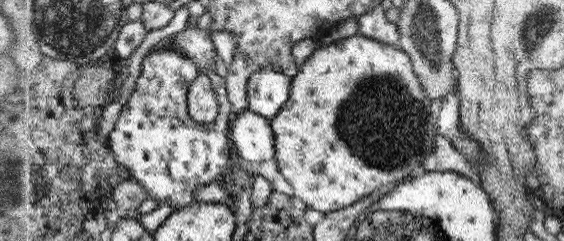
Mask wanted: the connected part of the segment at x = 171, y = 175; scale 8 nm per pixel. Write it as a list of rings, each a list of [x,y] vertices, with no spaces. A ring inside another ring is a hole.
[[[165,45],[155,48],[154,52],[145,57],[142,63],[142,75],[138,79],[134,93],[130,96],[115,130],[110,135],[113,151],[116,152],[118,161],[124,165],[128,177],[140,180],[150,190],[150,198],[156,197],[160,201],[159,204],[172,202],[174,211],[181,211],[184,207],[198,203],[194,191],[201,185],[214,181],[222,183],[228,171],[230,158],[236,157],[230,133],[236,115],[231,105],[226,78],[220,77],[214,71],[210,73],[213,87],[221,102],[220,118],[209,124],[200,123],[192,118],[188,105],[189,91],[196,79],[203,74],[198,68],[198,63],[190,56]]]

